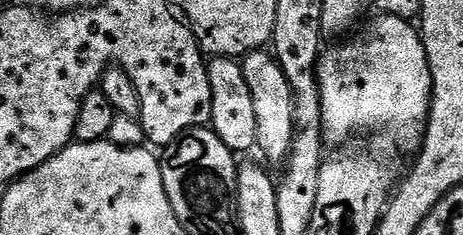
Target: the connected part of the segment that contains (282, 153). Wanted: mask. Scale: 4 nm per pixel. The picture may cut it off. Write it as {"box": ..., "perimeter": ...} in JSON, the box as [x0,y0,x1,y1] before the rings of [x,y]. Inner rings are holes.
{"box":[242,49,293,164],"perimeter":[[[260,49],[242,56],[245,82],[249,85],[249,93],[253,96],[253,113],[257,116],[257,141],[255,147],[260,151],[266,162],[282,164],[291,152],[293,137],[293,101],[289,81],[275,60],[270,50]]]}

